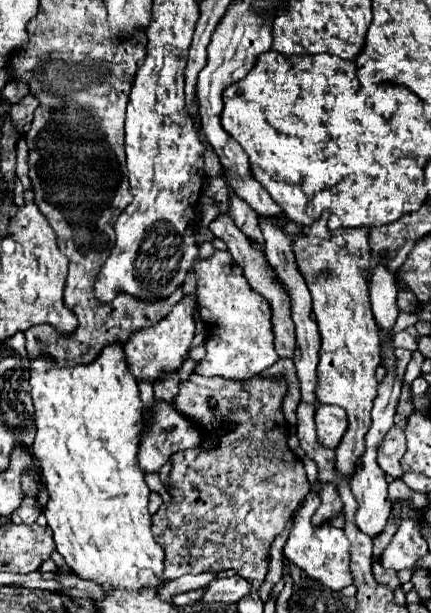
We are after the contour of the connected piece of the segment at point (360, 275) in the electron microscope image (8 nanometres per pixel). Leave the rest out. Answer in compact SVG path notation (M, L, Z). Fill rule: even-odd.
M320 218L312 226L302 228L300 238L294 238L292 250L312 294L322 336L316 386L318 402L342 406L348 416L348 430L334 450L334 464L336 470L350 480L364 450L364 434L370 428L370 410L378 390L376 368L380 366L380 336L368 298L368 228L328 230L326 218Z

